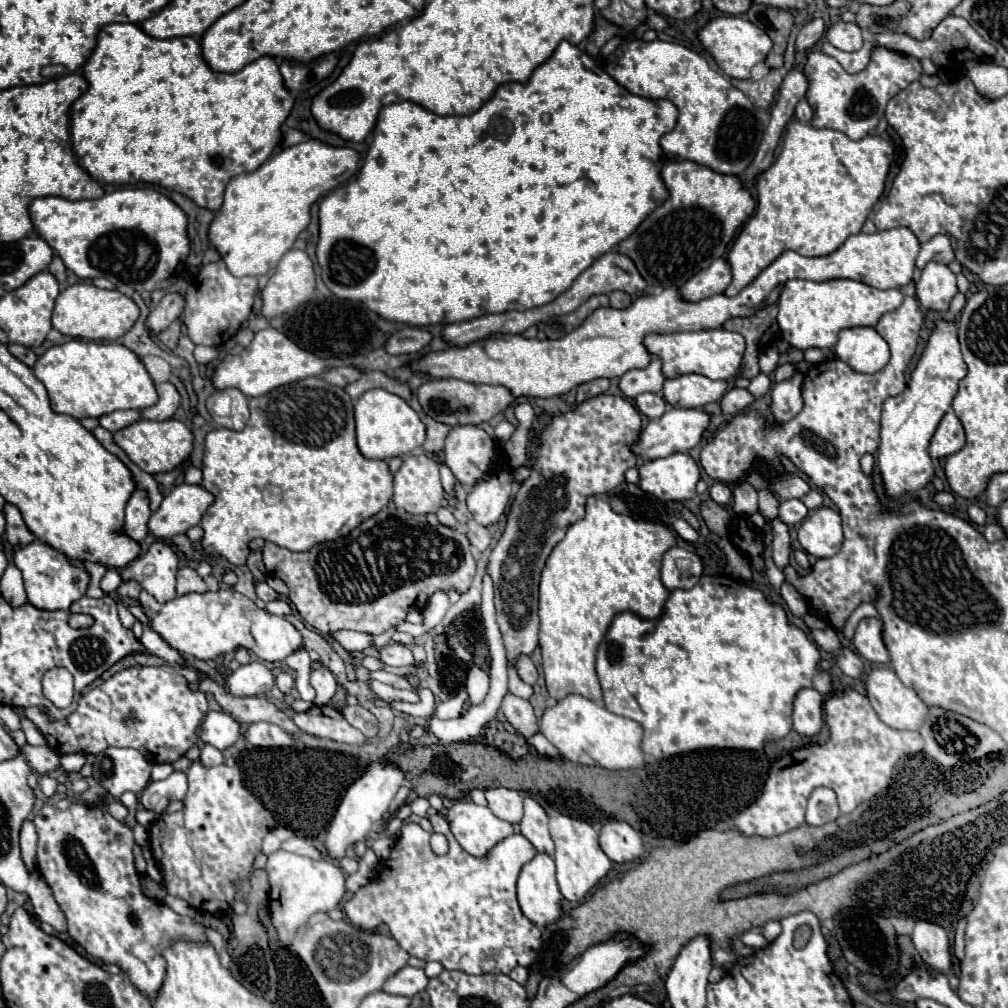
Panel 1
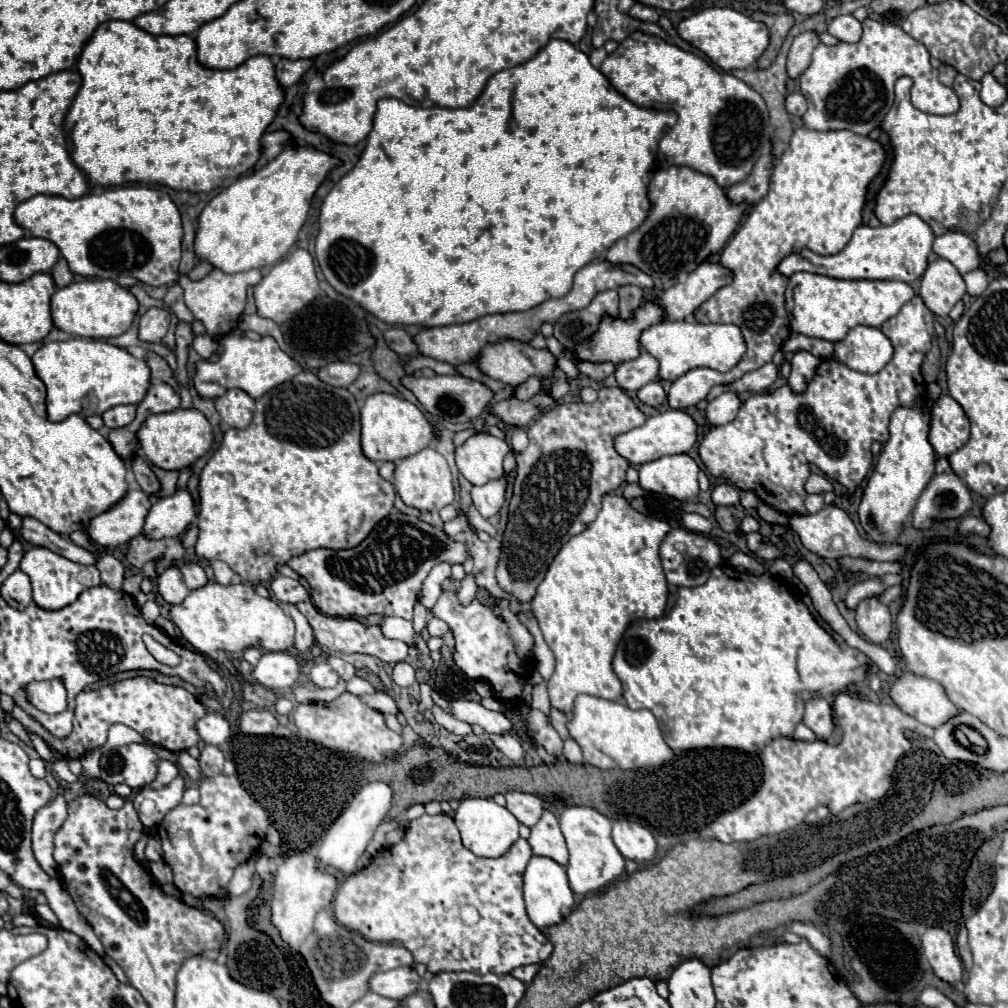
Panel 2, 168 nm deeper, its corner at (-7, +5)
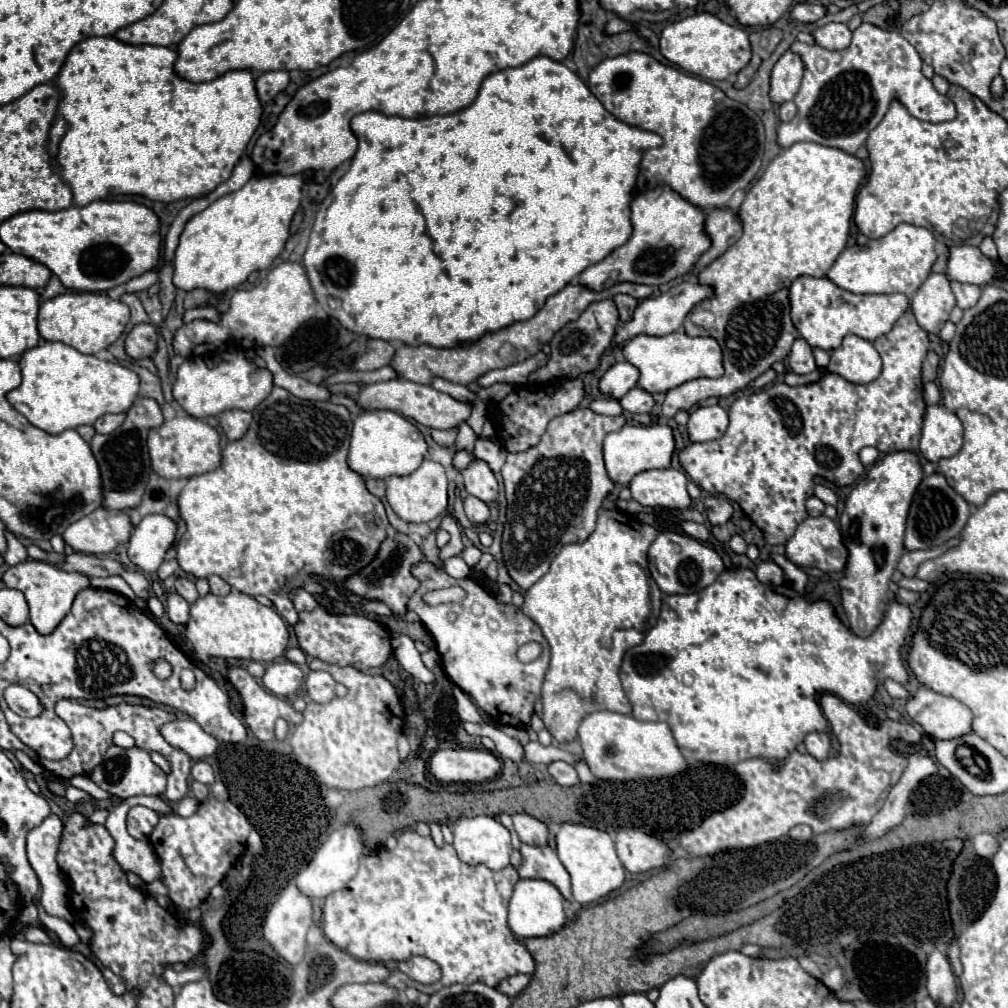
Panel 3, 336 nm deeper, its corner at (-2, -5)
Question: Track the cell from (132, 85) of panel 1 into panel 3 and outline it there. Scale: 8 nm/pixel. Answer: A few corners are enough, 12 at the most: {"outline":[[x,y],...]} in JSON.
{"outline":[[75,44],[51,126],[75,206],[201,198],[259,126],[249,70]]}

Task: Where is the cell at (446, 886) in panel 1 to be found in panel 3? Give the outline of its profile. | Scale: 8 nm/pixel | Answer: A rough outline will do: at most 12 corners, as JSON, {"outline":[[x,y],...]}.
{"outline":[[405,830],[325,898],[357,960],[421,954],[435,994],[533,974],[507,926],[519,876]]}

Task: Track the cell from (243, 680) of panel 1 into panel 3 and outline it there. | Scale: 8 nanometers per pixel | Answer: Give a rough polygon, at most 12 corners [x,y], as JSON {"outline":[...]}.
{"outline":[[269,662],[263,686],[275,696],[293,696],[303,672],[293,662]]}

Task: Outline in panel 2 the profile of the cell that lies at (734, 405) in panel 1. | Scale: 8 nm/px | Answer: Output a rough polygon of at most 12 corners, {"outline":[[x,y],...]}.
{"outline":[[724,392],[706,408],[714,424],[728,424],[736,418],[740,396]]}

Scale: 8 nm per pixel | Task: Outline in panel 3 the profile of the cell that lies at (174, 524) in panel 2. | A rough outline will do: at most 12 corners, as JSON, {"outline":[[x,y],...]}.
{"outline":[[165,514],[145,516],[131,532],[127,556],[153,574],[175,540]]}

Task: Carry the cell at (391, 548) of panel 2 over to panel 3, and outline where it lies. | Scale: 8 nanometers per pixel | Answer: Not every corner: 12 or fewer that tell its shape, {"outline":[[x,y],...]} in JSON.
{"outline":[[389,528],[377,558],[341,586],[403,616],[423,560],[409,536]]}

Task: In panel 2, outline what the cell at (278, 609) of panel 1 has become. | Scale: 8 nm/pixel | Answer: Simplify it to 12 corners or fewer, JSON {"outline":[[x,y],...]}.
{"outline":[[298,602],[314,638],[338,654],[362,652],[382,662],[406,660],[408,644],[388,640],[380,626],[320,614]]}

